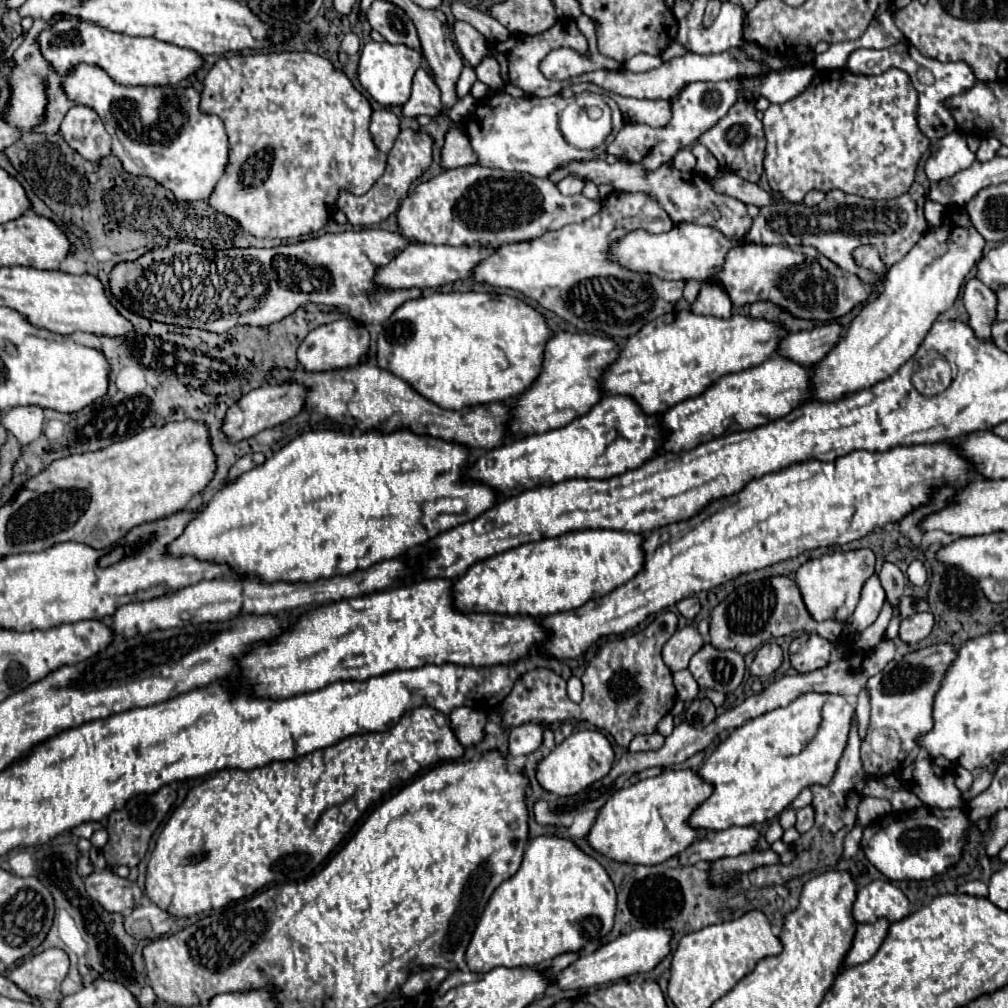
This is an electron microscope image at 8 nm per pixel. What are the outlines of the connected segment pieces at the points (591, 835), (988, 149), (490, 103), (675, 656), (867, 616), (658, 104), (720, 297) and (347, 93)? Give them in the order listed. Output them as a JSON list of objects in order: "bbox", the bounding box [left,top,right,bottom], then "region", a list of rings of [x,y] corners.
[{"bbox":[587,769,711,865],"region":[[[667,769],[657,777],[641,779],[635,785],[619,789],[597,811],[597,819],[587,833],[587,843],[601,855],[631,865],[657,865],[673,855],[683,853],[705,831],[687,825],[689,815],[711,795],[707,785],[693,769]]]},{"bbox":[975,137,1001,161],"region":[[[993,137],[981,139],[981,145],[979,145],[977,153],[975,153],[977,161],[991,161],[995,157],[995,153],[997,153],[999,147],[1001,147],[1001,143],[997,139],[993,139]]]},{"bbox":[463,91,611,177],"region":[[[499,91],[477,101],[475,111],[467,119],[463,119],[463,131],[469,137],[473,153],[477,157],[477,165],[503,171],[531,173],[535,177],[547,177],[551,171],[569,161],[589,161],[603,155],[607,145],[611,143],[611,135],[599,149],[591,151],[575,149],[563,139],[557,125],[557,115],[563,109],[565,99],[561,95],[541,99],[541,97],[511,97],[509,93]]]},{"bbox":[662,625,703,671],"region":[[[691,625],[677,629],[673,637],[663,645],[662,658],[667,667],[672,671],[686,669],[693,653],[703,647],[703,637]]]},{"bbox":[849,575,885,633],"region":[[[871,575],[863,589],[861,589],[861,599],[859,599],[859,605],[853,613],[853,617],[849,619],[849,631],[855,633],[855,631],[865,631],[879,615],[881,607],[885,603],[885,591],[879,583],[879,577],[877,575]]]},{"bbox":[607,93,671,127],"region":[[[613,93],[607,97],[611,97],[619,105],[627,123],[645,123],[649,127],[665,127],[671,119],[669,101],[663,101],[663,99],[647,101],[647,99],[621,97],[621,95],[613,95]]]},{"bbox":[691,283,731,317],"region":[[[703,283],[697,301],[691,305],[691,311],[697,315],[731,317],[731,299],[719,285]]]},{"bbox":[199,51,387,239],"region":[[[281,51],[281,53],[251,53],[251,55],[233,55],[233,57],[223,57],[219,61],[215,61],[215,65],[209,69],[209,73],[203,79],[203,91],[201,91],[201,103],[199,109],[207,115],[217,115],[227,129],[227,137],[229,137],[229,161],[227,161],[227,169],[223,173],[223,177],[215,183],[215,189],[209,197],[209,205],[237,221],[241,225],[243,231],[251,233],[253,237],[259,239],[299,239],[303,235],[311,235],[317,233],[327,221],[329,221],[329,211],[333,205],[337,205],[337,193],[341,187],[349,189],[353,195],[363,195],[371,189],[371,185],[383,175],[385,171],[385,161],[387,155],[377,151],[377,147],[373,145],[373,139],[369,135],[369,117],[371,117],[371,105],[369,101],[353,87],[353,83],[347,79],[347,75],[339,69],[335,69],[327,59],[323,59],[321,55],[309,53],[309,51]]]}]

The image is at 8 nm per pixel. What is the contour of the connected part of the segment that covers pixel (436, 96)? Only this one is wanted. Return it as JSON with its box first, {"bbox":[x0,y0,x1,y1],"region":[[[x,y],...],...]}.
{"bbox":[401,67,441,117],"region":[[[419,67],[413,77],[413,91],[409,101],[401,107],[403,117],[419,117],[419,115],[437,115],[441,111],[441,93],[431,75]]]}

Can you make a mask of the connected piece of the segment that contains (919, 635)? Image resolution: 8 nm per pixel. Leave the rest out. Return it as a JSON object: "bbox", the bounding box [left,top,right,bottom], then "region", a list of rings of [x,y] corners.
{"bbox":[899,613,933,643],"region":[[[915,613],[911,617],[905,617],[901,621],[901,629],[899,629],[899,637],[905,643],[919,643],[923,641],[933,629],[933,617],[931,613]]]}

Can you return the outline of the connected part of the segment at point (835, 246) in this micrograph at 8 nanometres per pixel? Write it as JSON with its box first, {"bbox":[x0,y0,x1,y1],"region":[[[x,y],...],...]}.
{"bbox":[747,183,927,285],"region":[[[913,183],[907,193],[889,201],[865,199],[865,197],[849,195],[837,189],[837,197],[831,197],[829,193],[825,201],[815,207],[807,207],[805,203],[789,203],[789,201],[777,203],[773,207],[761,207],[761,213],[753,221],[753,227],[747,235],[747,243],[811,245],[827,259],[837,263],[841,269],[847,269],[855,273],[861,281],[875,285],[879,277],[869,269],[859,267],[853,261],[851,257],[853,249],[859,245],[871,243],[877,247],[887,267],[891,267],[893,263],[903,259],[909,253],[909,249],[925,235],[927,221],[923,217],[923,203],[925,203],[925,189],[919,183]]]}

